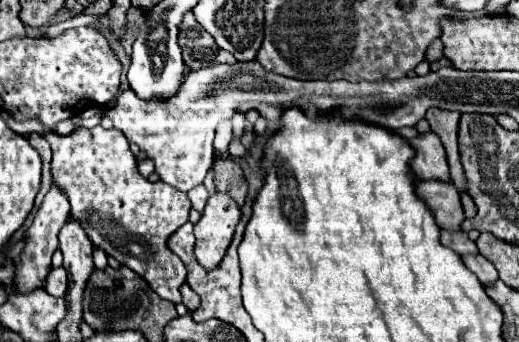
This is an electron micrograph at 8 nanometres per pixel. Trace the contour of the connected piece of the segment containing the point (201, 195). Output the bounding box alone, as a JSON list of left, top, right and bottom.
[188,185,208,211]

